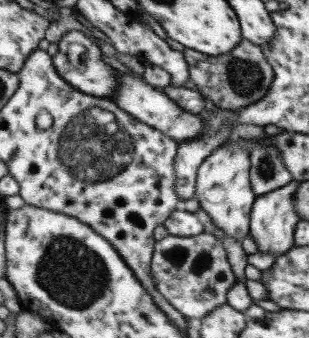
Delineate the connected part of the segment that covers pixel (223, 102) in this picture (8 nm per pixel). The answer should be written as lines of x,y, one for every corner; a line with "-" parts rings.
244,38
230,52
220,56
206,56
188,48
184,48
181,54
188,65
189,80
196,85
203,98
210,99
215,107
221,109
243,109
255,103
268,92
272,82
273,72
262,55
261,48
250,44

